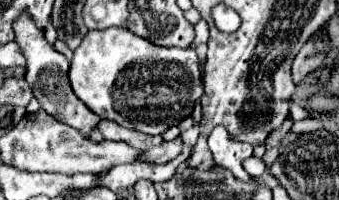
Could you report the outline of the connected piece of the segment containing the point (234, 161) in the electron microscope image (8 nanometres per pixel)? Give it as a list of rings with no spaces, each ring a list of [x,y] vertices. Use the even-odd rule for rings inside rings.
[[[215,127],[209,137],[209,149],[215,155],[215,161],[231,171],[237,179],[247,179],[249,183],[255,183],[253,177],[249,177],[241,167],[241,161],[253,155],[253,147],[249,143],[231,143],[227,131],[223,131],[223,127]]]

